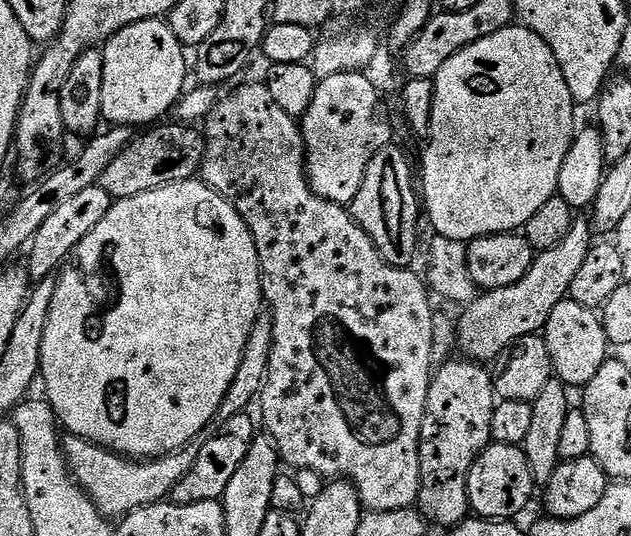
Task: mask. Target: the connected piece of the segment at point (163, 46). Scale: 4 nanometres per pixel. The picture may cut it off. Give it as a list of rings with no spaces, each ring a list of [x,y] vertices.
[[[163,18],[138,21],[122,29],[103,44],[102,50],[102,116],[109,124],[140,129],[163,120],[160,118],[179,103],[190,63],[184,60],[184,44],[174,37]]]

